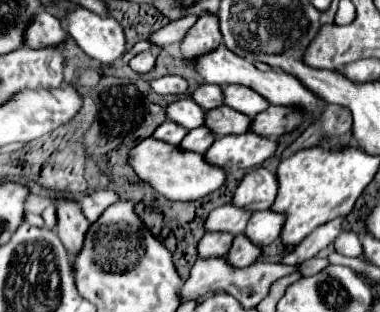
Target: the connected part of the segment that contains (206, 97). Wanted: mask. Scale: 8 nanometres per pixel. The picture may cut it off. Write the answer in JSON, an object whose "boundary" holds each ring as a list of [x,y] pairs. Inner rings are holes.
{"boundary":[[[205,83],[205,85],[197,87],[197,89],[191,93],[191,99],[197,101],[197,105],[203,107],[205,111],[215,109],[215,107],[221,105],[221,87],[219,87],[219,85],[215,87],[215,85]]]}

